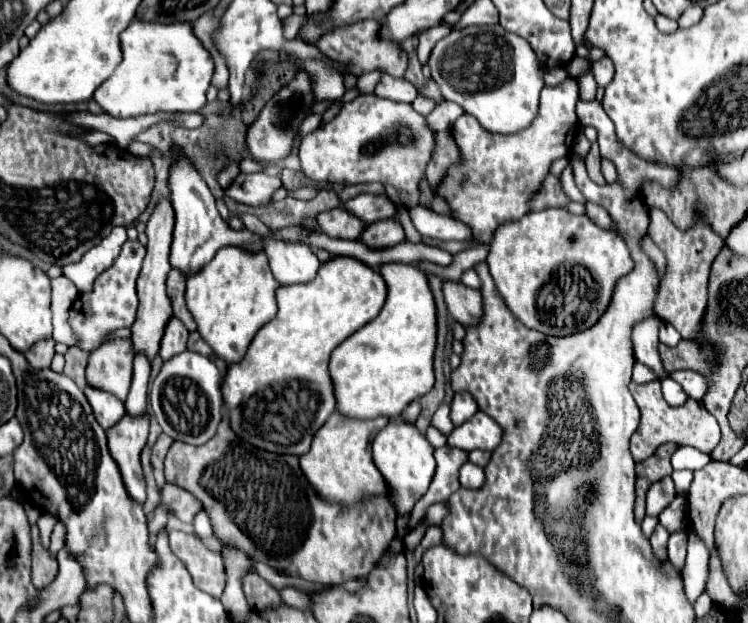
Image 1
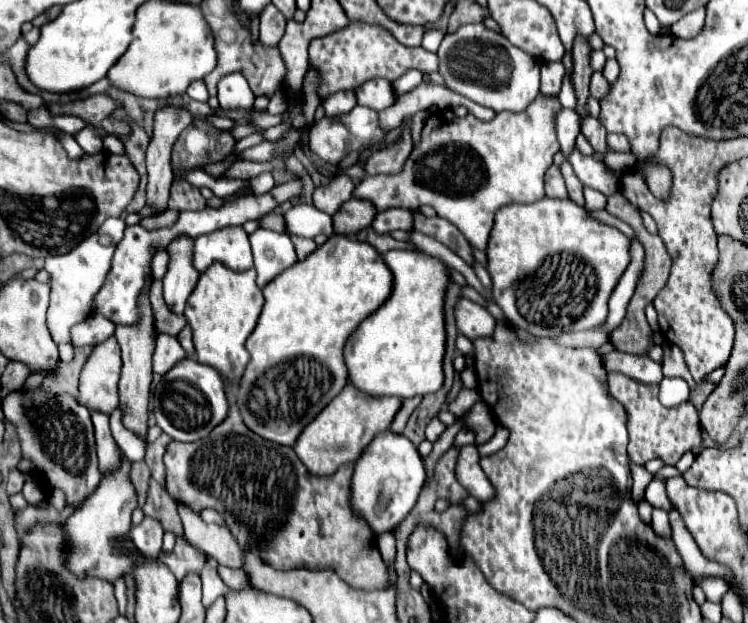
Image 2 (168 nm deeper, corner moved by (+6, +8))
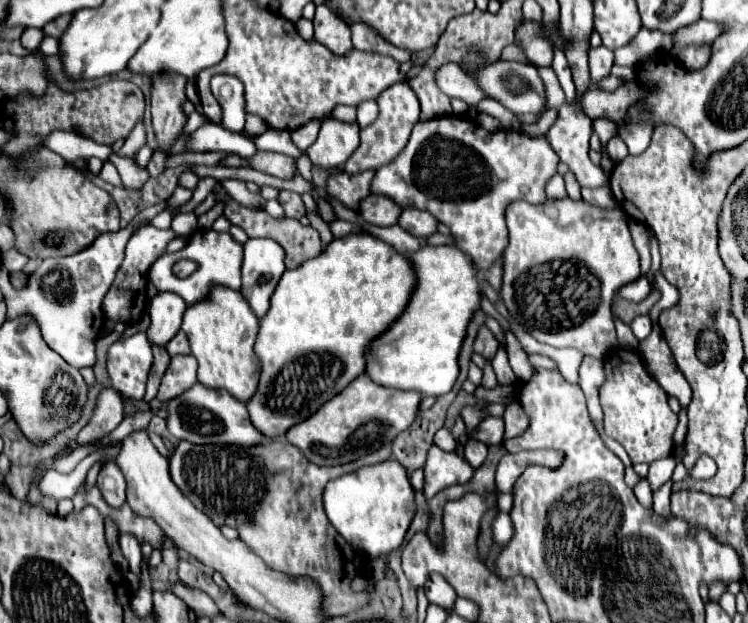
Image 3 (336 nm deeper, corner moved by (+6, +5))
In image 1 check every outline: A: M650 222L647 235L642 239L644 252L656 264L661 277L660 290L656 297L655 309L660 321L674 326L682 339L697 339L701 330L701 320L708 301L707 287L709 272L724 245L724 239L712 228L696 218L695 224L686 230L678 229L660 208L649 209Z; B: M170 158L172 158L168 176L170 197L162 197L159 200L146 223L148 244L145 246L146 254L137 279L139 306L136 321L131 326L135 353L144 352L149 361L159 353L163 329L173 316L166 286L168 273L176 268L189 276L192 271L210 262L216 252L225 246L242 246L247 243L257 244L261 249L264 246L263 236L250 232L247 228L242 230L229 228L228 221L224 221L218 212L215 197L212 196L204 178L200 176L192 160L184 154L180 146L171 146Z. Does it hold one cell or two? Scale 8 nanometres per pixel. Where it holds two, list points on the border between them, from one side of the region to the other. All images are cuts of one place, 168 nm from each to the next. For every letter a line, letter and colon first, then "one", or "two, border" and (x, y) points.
A: two, border (646, 235), (661, 251), (664, 258), (665, 263), (662, 269), (662, 277)
B: two, border (169, 198), (174, 212), (174, 225), (169, 251), (169, 263), (173, 267)

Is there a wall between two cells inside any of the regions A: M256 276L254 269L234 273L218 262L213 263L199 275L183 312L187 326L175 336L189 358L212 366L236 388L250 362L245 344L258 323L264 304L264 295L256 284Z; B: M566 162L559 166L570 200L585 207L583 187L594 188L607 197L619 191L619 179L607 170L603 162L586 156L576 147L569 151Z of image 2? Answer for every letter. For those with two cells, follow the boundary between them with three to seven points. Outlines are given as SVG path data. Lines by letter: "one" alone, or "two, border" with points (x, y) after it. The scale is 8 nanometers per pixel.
A: two, border (187, 324), (191, 329), (195, 358)
B: two, border (566, 161), (574, 173), (583, 186)

